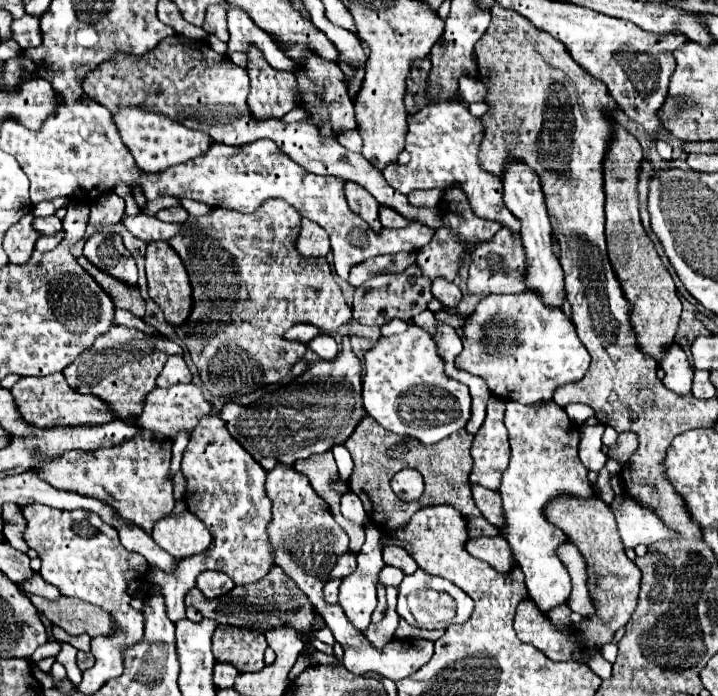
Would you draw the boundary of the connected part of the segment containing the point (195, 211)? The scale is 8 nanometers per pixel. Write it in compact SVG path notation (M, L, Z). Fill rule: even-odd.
M179 198L179 201L180 205L193 216L206 215L212 209L211 206L187 198Z

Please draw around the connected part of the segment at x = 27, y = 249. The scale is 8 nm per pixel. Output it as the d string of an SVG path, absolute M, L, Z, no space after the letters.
M32 212L24 214L24 218L20 218L20 222L14 224L4 236L4 252L8 254L12 264L28 262L30 254L34 252L34 244L40 238L40 234L32 230L32 220Z

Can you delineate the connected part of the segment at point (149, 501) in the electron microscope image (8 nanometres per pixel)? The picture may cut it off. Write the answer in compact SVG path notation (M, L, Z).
M138 428L138 434L128 442L122 442L120 446L98 448L98 450L70 450L70 452L64 452L60 458L54 458L52 462L48 458L36 456L34 470L38 472L40 478L50 482L56 490L68 490L68 492L84 494L90 498L98 498L108 506L116 508L116 514L122 522L130 522L134 526L140 526L146 534L152 534L154 522L170 514L174 508L172 480L168 478L170 458L172 458L172 438L164 438L164 434L152 434L152 430Z

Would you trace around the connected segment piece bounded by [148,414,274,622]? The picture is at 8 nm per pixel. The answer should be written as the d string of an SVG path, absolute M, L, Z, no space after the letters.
M212 414L204 416L194 428L182 456L182 474L186 478L184 504L208 526L212 546L204 554L192 558L192 562L178 562L172 574L164 574L156 568L150 570L148 582L160 586L172 622L186 616L184 596L196 586L196 576L200 572L218 570L228 574L236 586L246 586L264 578L274 566L274 554L266 532L272 520L272 502L264 488L266 470L228 434L220 418Z

